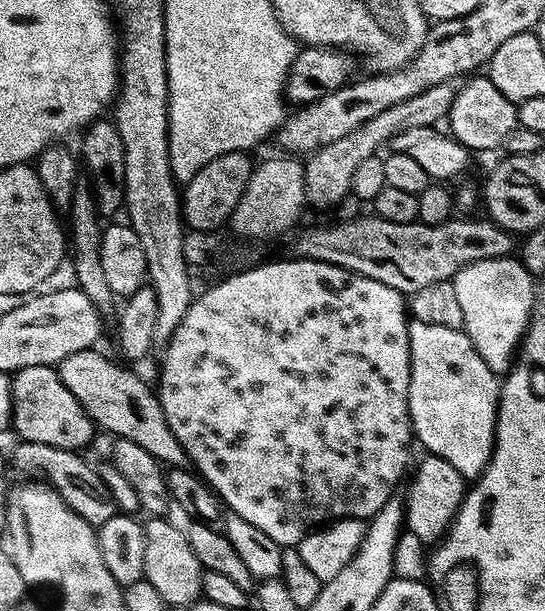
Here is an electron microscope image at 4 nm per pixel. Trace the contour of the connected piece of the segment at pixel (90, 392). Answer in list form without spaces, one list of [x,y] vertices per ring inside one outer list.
[[[95,347],[86,350],[78,350],[78,354],[70,354],[70,358],[62,358],[62,362],[55,365],[56,373],[62,378],[66,390],[70,390],[70,394],[74,394],[74,398],[78,398],[78,402],[88,412],[88,416],[92,419],[93,425],[97,429],[105,428],[108,432],[113,432],[113,437],[121,440],[129,440],[130,442],[138,442],[138,446],[143,446],[150,454],[154,454],[154,458],[159,460],[161,465],[171,466],[174,468],[188,468],[190,461],[186,450],[182,450],[182,442],[178,442],[178,438],[174,438],[174,430],[170,430],[170,426],[166,422],[166,414],[160,405],[159,395],[139,376],[136,372],[131,372],[123,363],[115,364],[108,356],[96,352]]]

